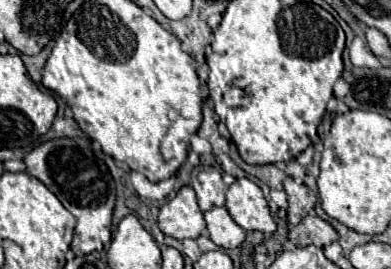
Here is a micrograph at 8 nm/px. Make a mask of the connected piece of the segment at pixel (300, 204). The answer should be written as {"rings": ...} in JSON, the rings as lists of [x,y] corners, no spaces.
{"rings":[[[287,177],[283,181],[283,187],[285,187],[285,193],[289,197],[289,209],[287,209],[287,221],[291,225],[297,225],[301,223],[301,219],[315,207],[315,193],[303,185],[301,181],[295,181],[291,177]]]}

